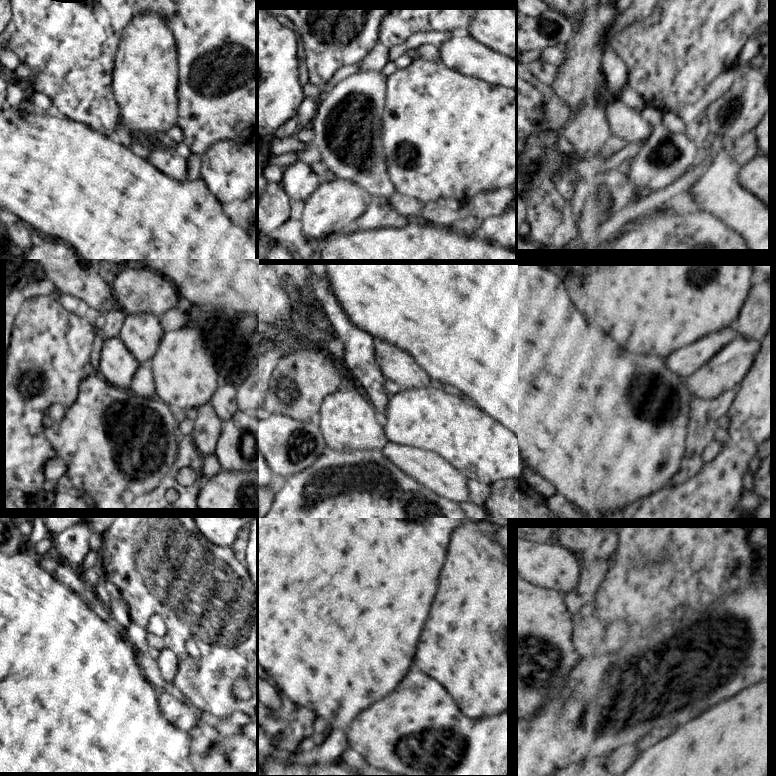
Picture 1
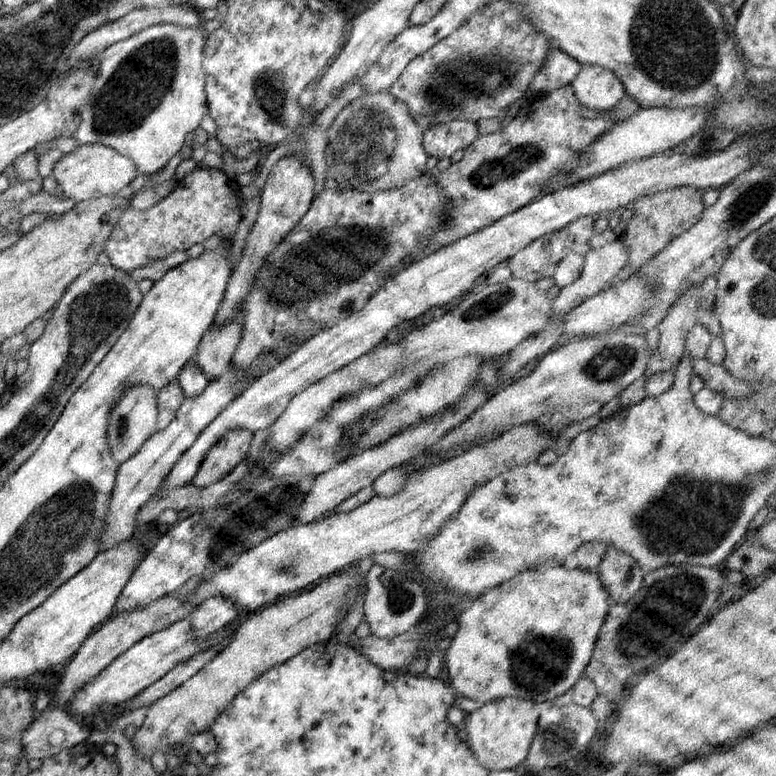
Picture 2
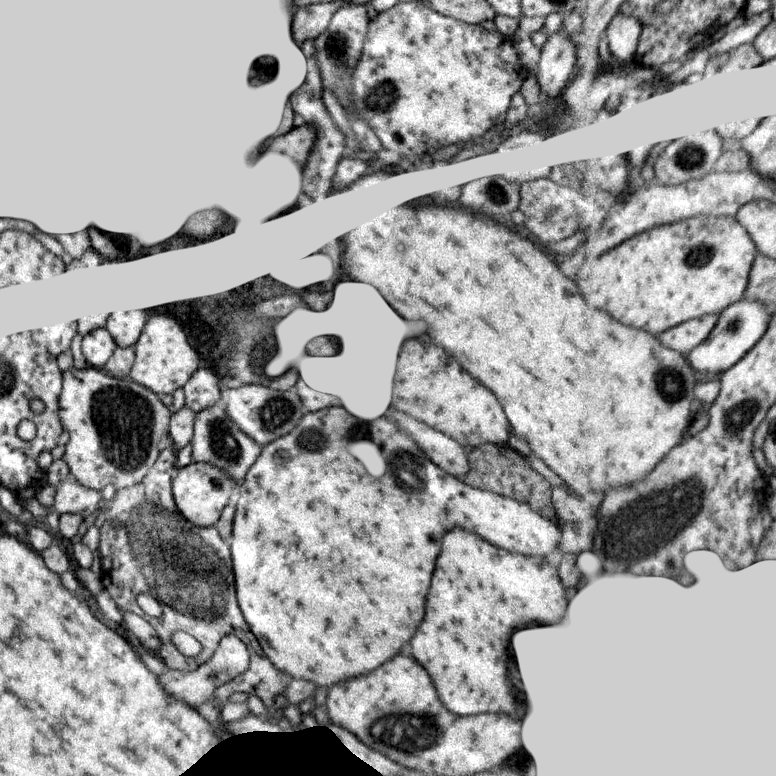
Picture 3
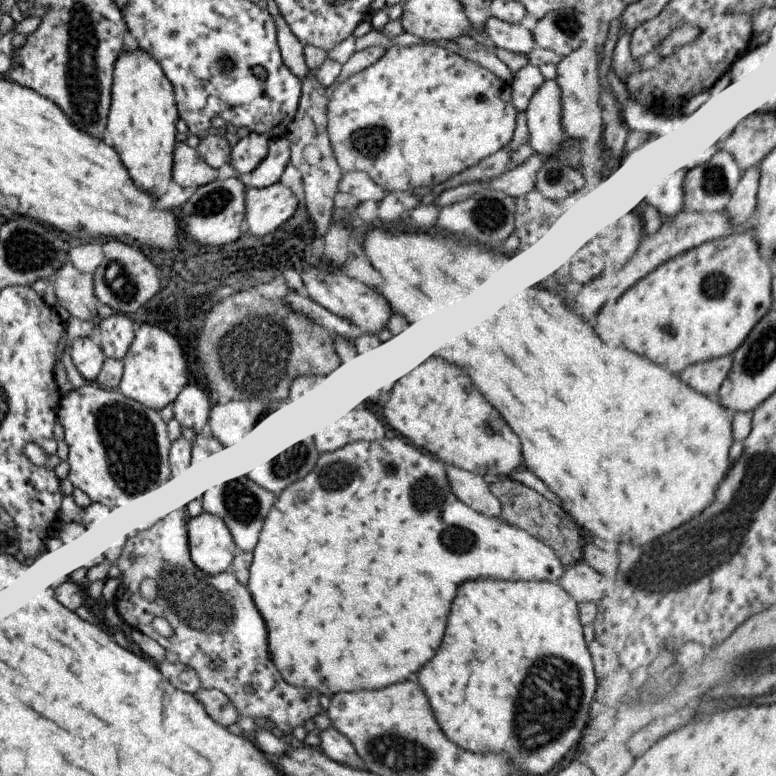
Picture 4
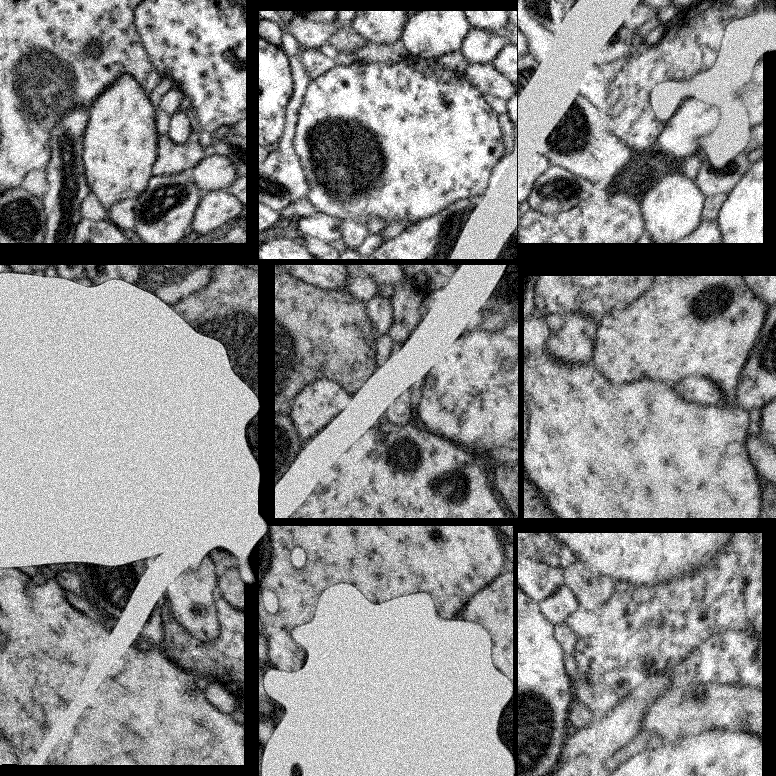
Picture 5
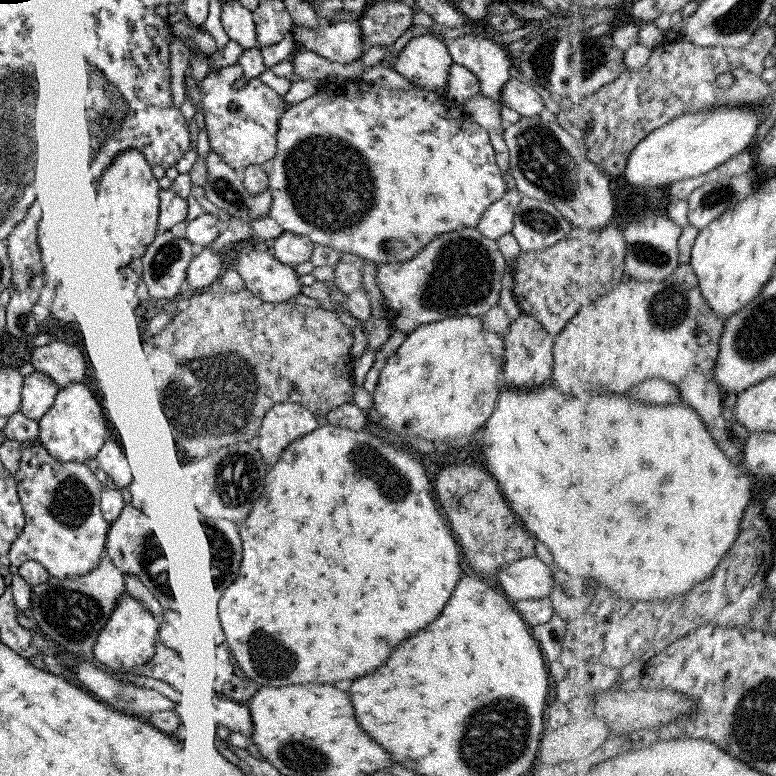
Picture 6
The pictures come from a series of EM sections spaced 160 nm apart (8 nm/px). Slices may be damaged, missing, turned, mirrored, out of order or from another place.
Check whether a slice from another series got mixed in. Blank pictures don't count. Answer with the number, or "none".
2

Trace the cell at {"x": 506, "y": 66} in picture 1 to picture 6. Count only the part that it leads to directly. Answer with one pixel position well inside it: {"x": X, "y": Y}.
{"x": 342, "y": 43}

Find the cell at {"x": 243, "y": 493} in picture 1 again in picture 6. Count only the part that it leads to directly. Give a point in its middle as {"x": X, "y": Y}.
{"x": 129, "y": 640}

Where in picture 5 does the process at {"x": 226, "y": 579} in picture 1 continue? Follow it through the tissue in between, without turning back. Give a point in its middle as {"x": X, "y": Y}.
{"x": 237, "y": 661}

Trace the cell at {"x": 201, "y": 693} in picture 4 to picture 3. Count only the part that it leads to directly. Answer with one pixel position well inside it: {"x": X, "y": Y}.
{"x": 230, "y": 660}

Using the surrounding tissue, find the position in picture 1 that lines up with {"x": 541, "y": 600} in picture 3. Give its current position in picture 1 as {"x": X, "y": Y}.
{"x": 545, "y": 624}

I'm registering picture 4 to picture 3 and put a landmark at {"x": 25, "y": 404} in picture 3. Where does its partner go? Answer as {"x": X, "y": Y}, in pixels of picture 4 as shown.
{"x": 26, "y": 419}

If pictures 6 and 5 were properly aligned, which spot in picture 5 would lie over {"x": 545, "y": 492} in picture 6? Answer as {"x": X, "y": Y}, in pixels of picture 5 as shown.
{"x": 586, "y": 493}

